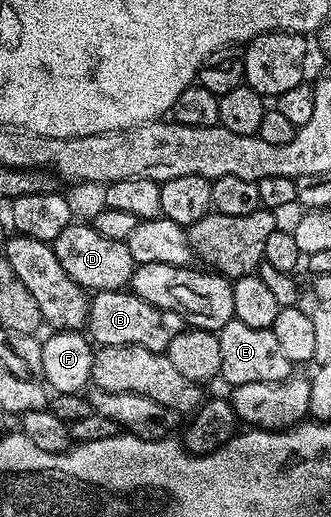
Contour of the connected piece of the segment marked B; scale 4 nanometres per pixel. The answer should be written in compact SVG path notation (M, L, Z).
M128 289L98 290L89 298L87 334L98 347L131 344L165 352L182 328L182 315L159 308Z

